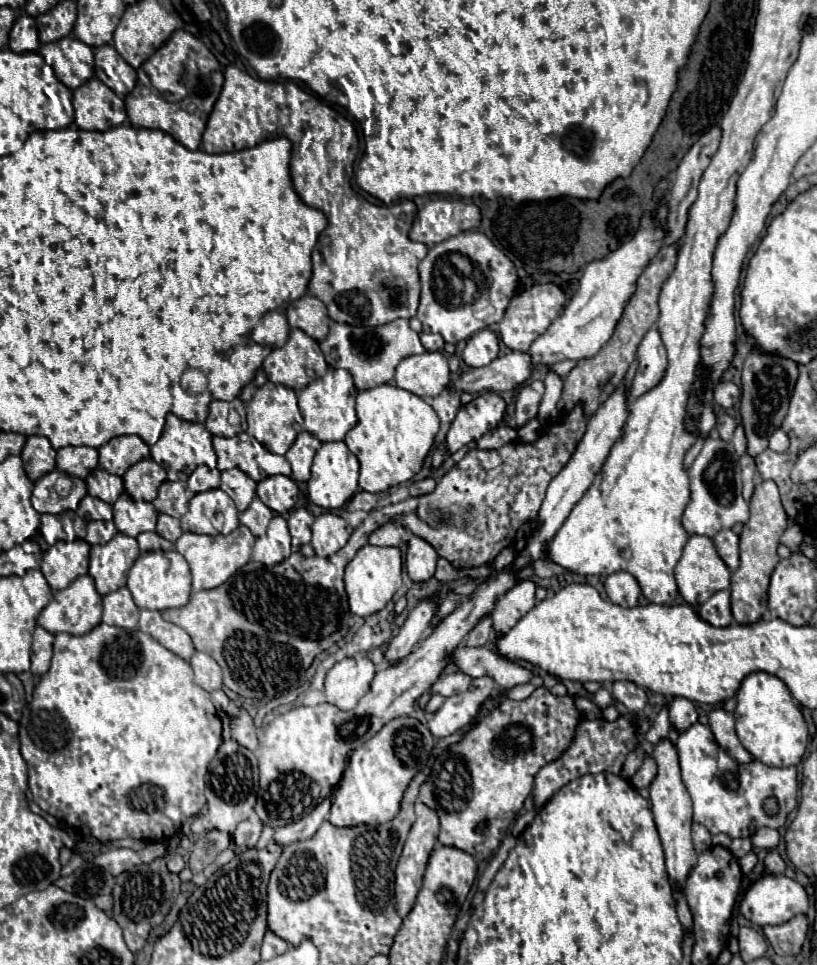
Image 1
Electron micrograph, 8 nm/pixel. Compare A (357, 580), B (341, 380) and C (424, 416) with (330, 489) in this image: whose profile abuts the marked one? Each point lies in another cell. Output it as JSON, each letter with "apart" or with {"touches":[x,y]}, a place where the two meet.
{"A":"apart","B":{"touches":[333,440]},"C":{"touches":[357,461]}}

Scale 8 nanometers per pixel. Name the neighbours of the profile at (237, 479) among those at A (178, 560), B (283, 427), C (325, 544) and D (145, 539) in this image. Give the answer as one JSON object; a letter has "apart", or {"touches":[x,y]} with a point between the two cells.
{"A":"apart","B":"apart","C":"apart","D":"apart"}

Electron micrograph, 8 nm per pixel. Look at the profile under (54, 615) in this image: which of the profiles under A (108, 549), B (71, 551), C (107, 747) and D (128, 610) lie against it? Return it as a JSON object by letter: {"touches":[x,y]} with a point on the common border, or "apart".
{"A":{"touches":[95,586]},"B":{"touches":[70,583]},"C":{"touches":[77,635]},"D":{"touches":[102,609]}}

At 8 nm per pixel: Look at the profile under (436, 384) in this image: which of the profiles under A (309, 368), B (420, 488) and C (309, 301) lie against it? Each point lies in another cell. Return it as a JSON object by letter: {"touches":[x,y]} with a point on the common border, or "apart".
{"A":"apart","B":"apart","C":"apart"}

